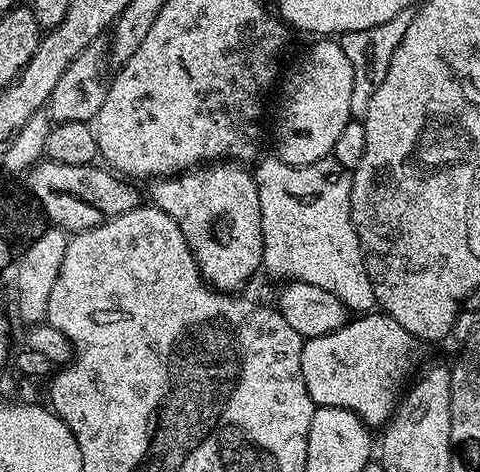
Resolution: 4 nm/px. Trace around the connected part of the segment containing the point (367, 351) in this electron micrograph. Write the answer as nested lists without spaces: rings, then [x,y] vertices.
[[[376,313],[363,315],[360,319],[352,318],[341,329],[325,337],[313,337],[304,342],[301,373],[305,377],[305,389],[316,407],[349,409],[369,429],[382,428],[391,420],[396,402],[408,382],[407,374],[415,363],[415,347],[417,340],[408,331],[401,329],[397,321],[393,321],[385,314]]]

